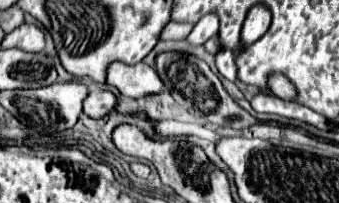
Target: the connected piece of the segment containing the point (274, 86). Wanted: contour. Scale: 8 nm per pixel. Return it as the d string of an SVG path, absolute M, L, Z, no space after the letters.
M274 75L274 77L270 79L270 89L272 89L278 97L284 97L284 99L288 99L288 97L294 95L292 85L290 85L288 81L284 81L282 75Z

